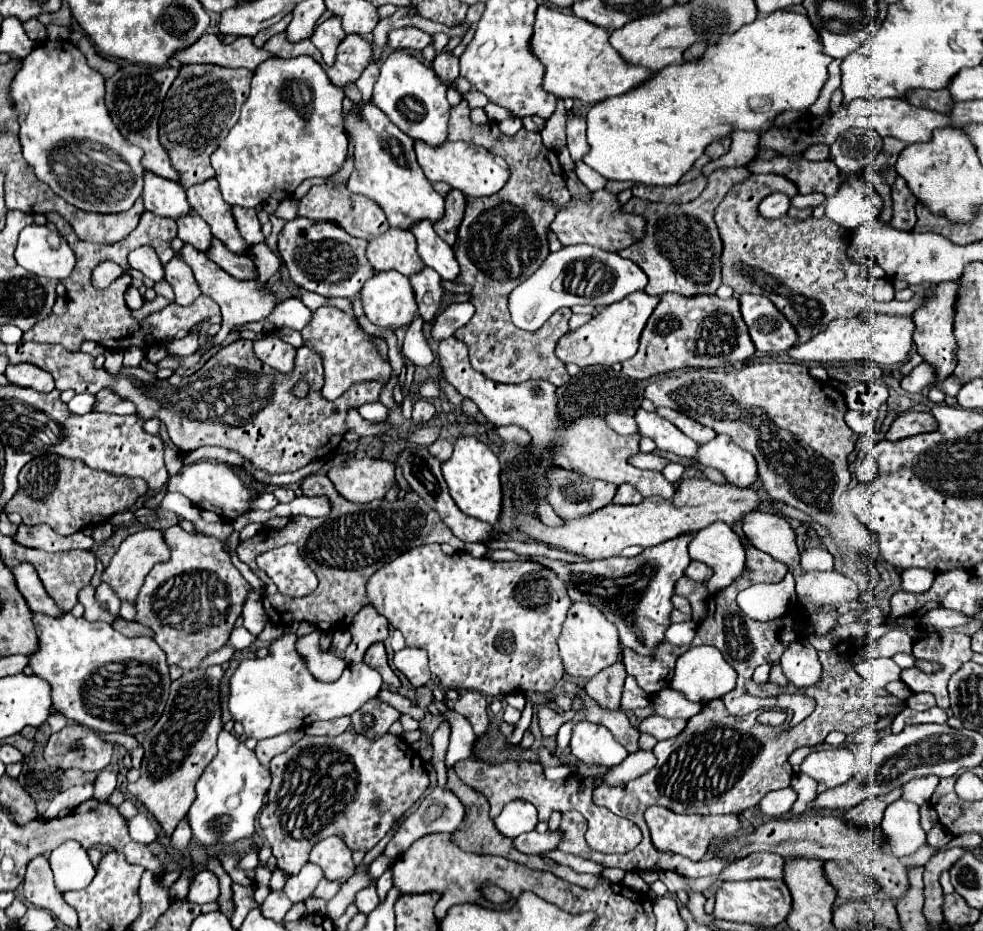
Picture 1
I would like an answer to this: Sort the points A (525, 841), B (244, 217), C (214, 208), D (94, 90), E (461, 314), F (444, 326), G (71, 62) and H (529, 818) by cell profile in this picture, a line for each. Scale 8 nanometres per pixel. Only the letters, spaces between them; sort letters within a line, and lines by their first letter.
A
B
C
D G
E F
H

